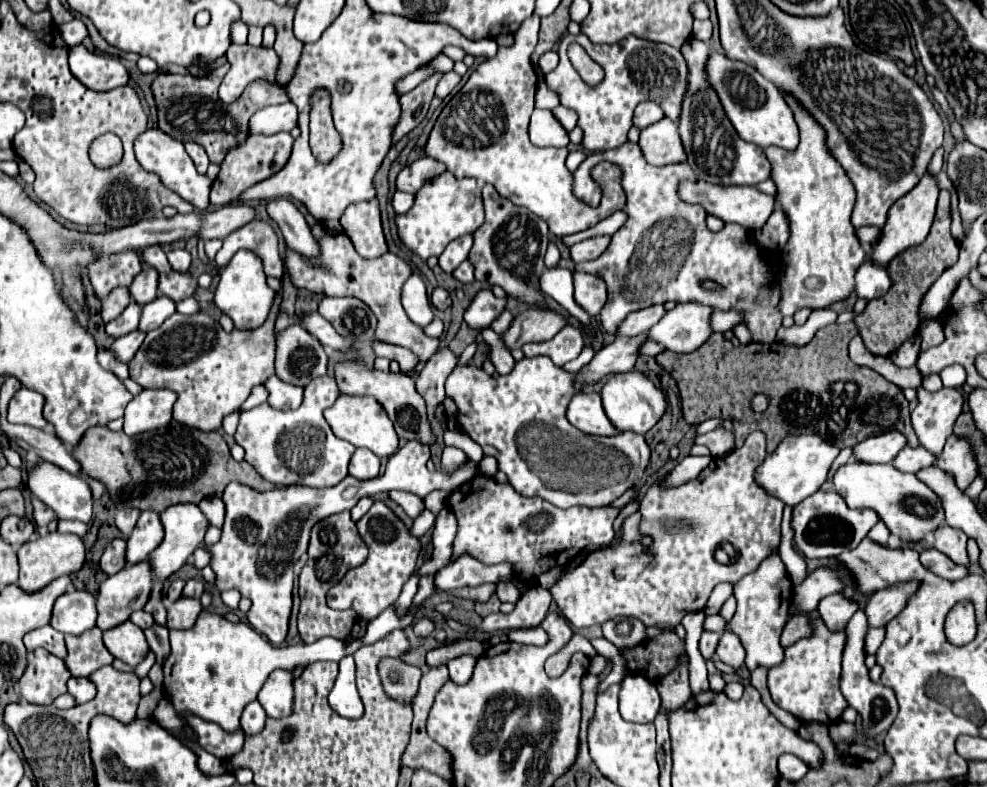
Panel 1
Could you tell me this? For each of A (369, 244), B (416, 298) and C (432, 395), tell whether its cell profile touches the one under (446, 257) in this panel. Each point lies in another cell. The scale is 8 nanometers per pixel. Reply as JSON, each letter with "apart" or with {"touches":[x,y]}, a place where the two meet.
{"A":"apart","B":"apart","C":"apart"}

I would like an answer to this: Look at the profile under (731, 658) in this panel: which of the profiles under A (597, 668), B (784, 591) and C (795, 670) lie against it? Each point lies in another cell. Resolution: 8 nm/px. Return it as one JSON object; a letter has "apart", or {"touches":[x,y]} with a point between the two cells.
{"A":"apart","B":{"touches":[741,645]},"C":"apart"}

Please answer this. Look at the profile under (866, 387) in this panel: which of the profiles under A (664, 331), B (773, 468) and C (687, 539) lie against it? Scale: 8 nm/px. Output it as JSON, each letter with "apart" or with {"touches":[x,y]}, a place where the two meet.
{"A":{"touches":[690,351]},"B":{"touches":[806,434]},"C":{"touches":[754,431]}}

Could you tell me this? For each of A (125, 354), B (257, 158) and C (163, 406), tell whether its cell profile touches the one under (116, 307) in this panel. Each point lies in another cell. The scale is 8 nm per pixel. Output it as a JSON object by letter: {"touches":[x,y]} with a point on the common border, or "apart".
{"A":"apart","B":"apart","C":"apart"}

